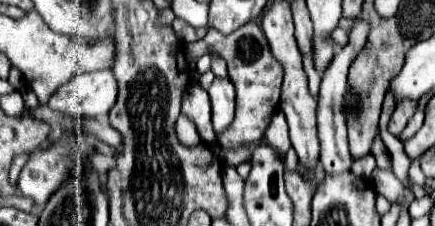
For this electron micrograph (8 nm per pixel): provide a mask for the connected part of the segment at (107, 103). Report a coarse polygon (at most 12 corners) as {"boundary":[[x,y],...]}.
{"boundary":[[109,69],[73,77],[49,107],[75,117],[109,113],[117,79]]}

